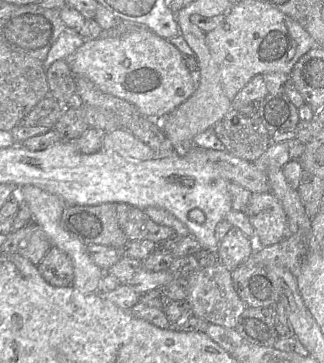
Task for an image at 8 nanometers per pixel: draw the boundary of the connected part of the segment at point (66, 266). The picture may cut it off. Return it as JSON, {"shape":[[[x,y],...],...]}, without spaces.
{"shape":[[[51,246],[37,268],[44,280],[52,286],[70,286],[74,279],[73,263],[69,256]]]}

